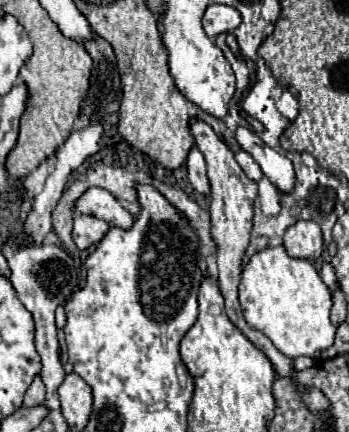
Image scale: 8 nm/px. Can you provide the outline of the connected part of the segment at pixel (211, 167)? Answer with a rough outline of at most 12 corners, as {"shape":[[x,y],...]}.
{"shape":[[202,120],[196,148],[212,186],[212,240],[226,314],[292,376],[284,356],[250,328],[238,304],[242,258],[250,244],[258,186]]}

